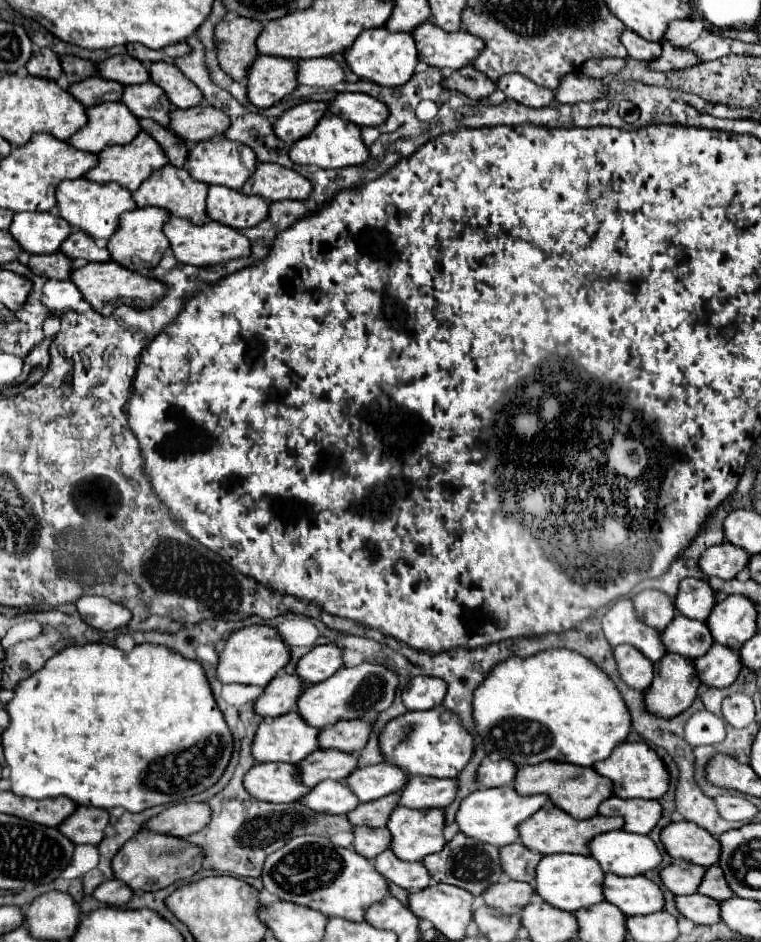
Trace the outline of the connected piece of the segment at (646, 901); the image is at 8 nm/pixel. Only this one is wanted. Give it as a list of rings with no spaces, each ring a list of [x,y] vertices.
[[[606,874],[604,898],[616,904],[626,916],[652,914],[664,908],[664,892],[646,876]]]

